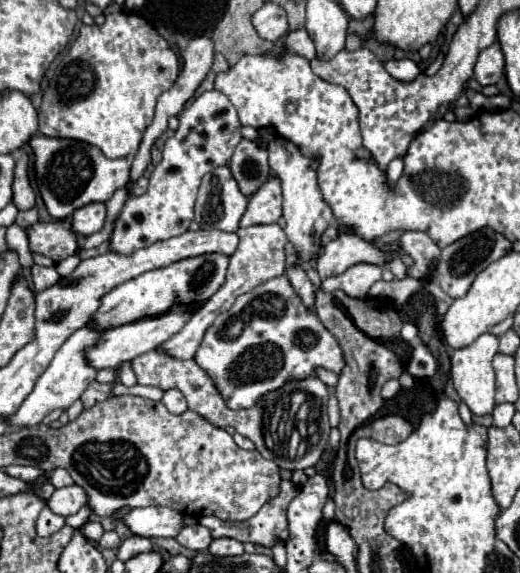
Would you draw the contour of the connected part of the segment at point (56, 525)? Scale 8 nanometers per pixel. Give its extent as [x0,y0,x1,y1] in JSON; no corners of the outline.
[36,505,64,537]

